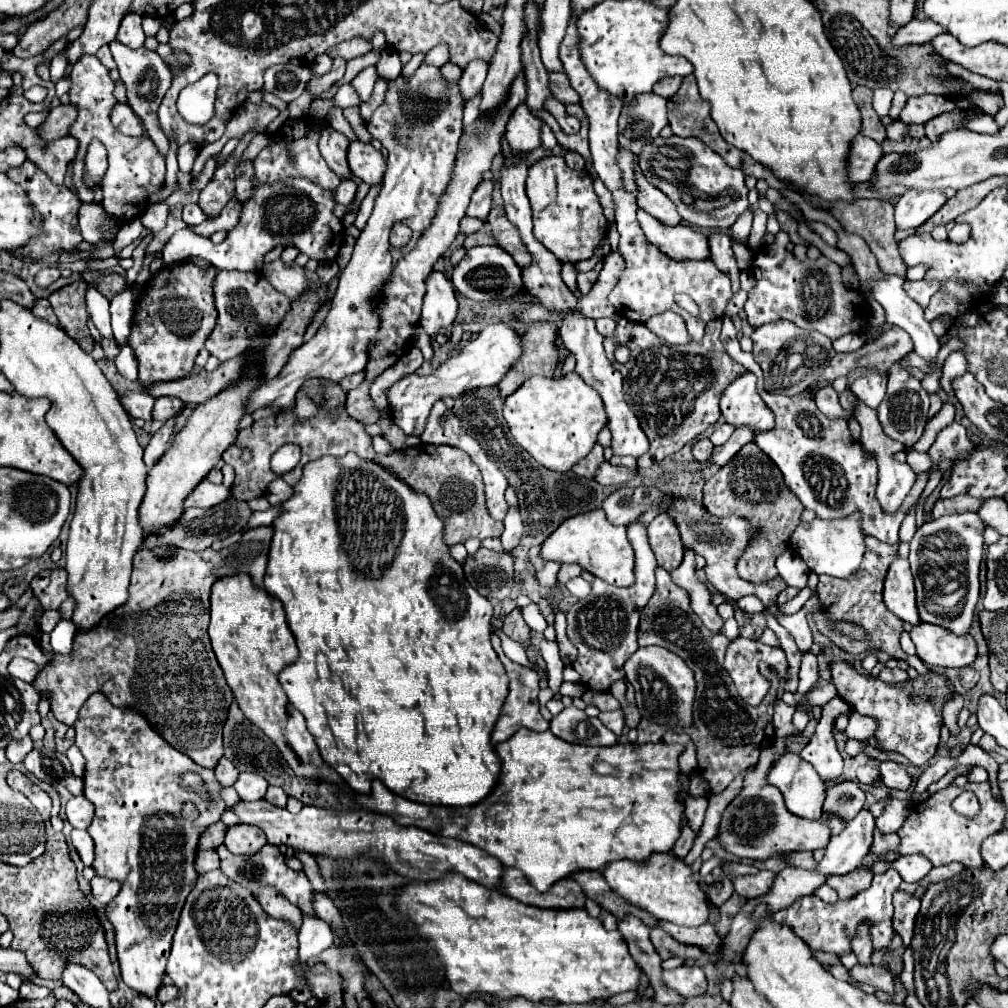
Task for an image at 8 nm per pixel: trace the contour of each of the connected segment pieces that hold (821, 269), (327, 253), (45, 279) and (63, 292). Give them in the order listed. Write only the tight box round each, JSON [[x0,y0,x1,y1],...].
[[744,230,870,338],[162,178,344,270],[36,266,60,288],[48,282,94,354]]

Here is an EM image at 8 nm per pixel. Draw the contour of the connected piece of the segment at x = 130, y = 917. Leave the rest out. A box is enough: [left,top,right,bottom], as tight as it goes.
[74,692,226,998]

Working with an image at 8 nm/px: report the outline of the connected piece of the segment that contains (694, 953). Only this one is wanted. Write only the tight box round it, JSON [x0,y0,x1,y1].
[650,928,704,960]

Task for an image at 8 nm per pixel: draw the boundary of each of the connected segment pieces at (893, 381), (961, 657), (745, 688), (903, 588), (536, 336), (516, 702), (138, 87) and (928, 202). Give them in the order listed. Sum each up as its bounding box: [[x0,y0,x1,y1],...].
[[878,362,930,448],[910,622,976,668],[724,638,788,706],[884,556,918,624],[500,322,558,396],[492,636,548,744],[110,42,172,155],[896,190,946,230]]

